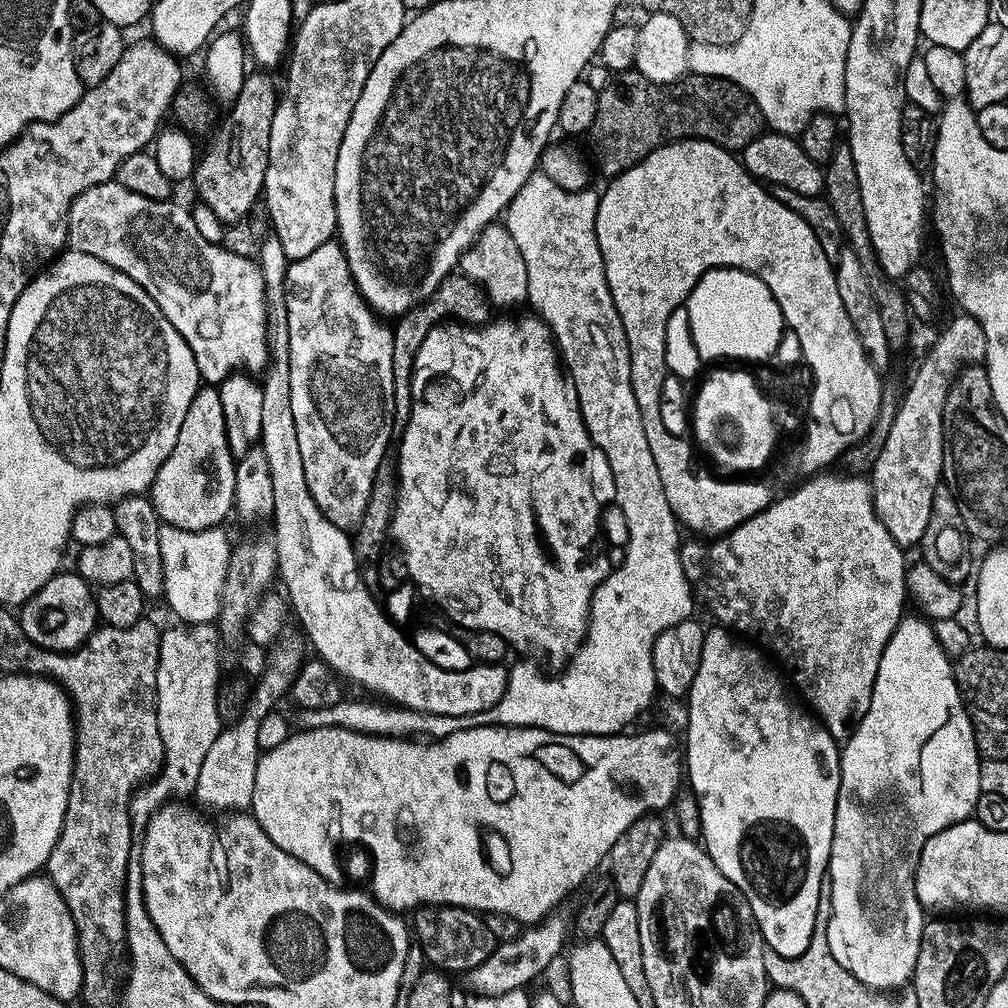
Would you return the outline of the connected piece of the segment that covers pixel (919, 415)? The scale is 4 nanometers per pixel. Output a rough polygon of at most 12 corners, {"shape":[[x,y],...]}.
{"shape":[[959,314],[907,388],[870,475],[876,513],[923,545],[944,480],[944,411],[988,359]]}

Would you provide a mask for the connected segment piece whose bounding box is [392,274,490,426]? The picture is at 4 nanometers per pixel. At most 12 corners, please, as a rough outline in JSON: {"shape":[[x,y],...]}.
{"shape":[[449,276],[399,317],[394,338],[396,423],[410,422],[412,367],[438,325],[489,323],[473,280]]}

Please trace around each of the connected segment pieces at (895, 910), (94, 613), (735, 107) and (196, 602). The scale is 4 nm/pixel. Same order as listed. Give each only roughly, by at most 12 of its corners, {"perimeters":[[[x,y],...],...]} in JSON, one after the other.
{"perimeters":[[[900,621],[843,745],[828,948],[913,983],[930,838],[982,757],[936,629]],[[56,575],[18,616],[47,652],[96,633],[93,585]],[[635,70],[600,92],[586,143],[607,178],[666,142],[733,154],[765,135],[734,82]],[[161,527],[177,621],[220,619],[233,541]]]}

